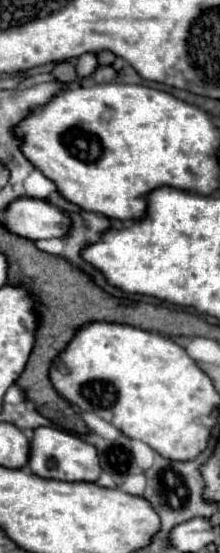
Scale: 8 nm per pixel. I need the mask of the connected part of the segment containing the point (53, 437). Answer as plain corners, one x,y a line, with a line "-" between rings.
56,427
34,429
30,447
32,447
32,453
30,453
28,467
32,473
36,473
40,477
58,479
58,481
96,481
102,473
96,447
86,443
78,435
66,433
62,429
56,429

